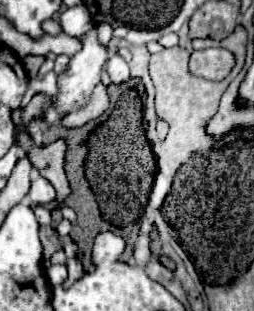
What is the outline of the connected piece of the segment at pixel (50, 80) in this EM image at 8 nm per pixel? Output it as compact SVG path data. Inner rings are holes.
M47 72L43 78L33 78L29 82L29 88L25 92L25 98L21 100L21 108L25 108L29 104L29 100L35 96L35 94L45 94L45 96L55 96L57 94L57 76L55 72Z

